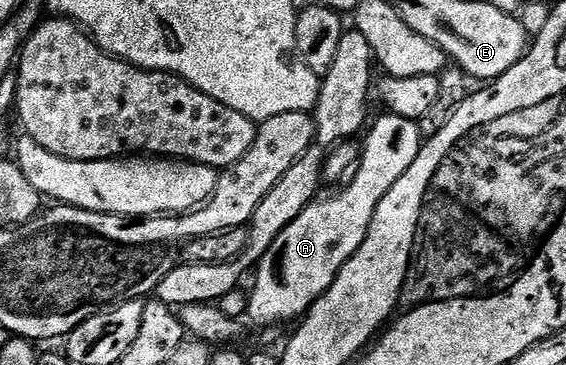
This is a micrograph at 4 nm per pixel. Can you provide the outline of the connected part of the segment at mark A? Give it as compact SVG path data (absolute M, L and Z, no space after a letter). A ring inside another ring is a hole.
M385 112L385 117L380 117L367 130L368 138L364 141L364 149L359 150L358 164L351 174L350 180L336 193L336 197L324 197L312 200L309 205L281 234L270 244L270 249L261 258L255 270L256 282L250 288L248 299L247 320L259 327L280 327L283 321L295 322L303 318L308 308L334 283L338 271L352 258L354 251L362 247L362 239L370 231L370 223L374 219L374 211L378 211L378 203L406 175L410 163L418 159L418 151L422 144L420 126L409 118L400 118L394 112Z

